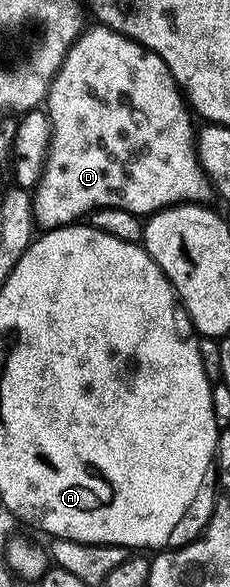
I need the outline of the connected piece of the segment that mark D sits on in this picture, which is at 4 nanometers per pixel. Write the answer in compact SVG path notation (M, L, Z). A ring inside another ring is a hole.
M85 27L78 39L72 43L48 91L46 111L48 113L48 121L52 127L52 141L48 143L48 157L44 163L44 172L40 175L40 180L36 183L36 187L31 193L35 223L44 230L62 228L65 224L75 224L83 221L85 217L95 212L97 208L125 208L130 210L135 216L147 218L152 213L175 204L203 204L211 201L214 196L212 181L204 173L204 168L200 165L200 159L196 153L197 129L195 127L192 128L193 113L186 103L184 93L176 85L176 79L170 74L166 62L162 62L162 58L158 58L158 54L154 54L146 46L142 46L136 40L129 38L129 36L123 36L123 34L115 32L112 28L95 27Z

